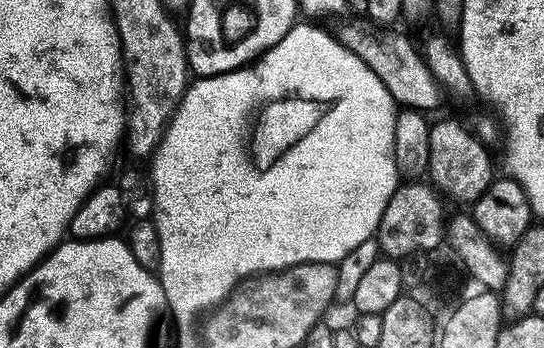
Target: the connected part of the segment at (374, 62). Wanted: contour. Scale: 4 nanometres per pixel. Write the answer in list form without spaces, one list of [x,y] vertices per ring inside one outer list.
[[[348,26],[342,34],[340,41],[346,49],[351,50],[376,76],[380,76],[380,84],[388,88],[391,99],[399,107],[409,108],[412,110],[421,110],[430,112],[430,109],[438,102],[438,90],[440,84],[434,79],[432,73],[426,66],[426,59],[406,38],[386,38],[381,42],[374,34],[369,34],[362,26]]]

